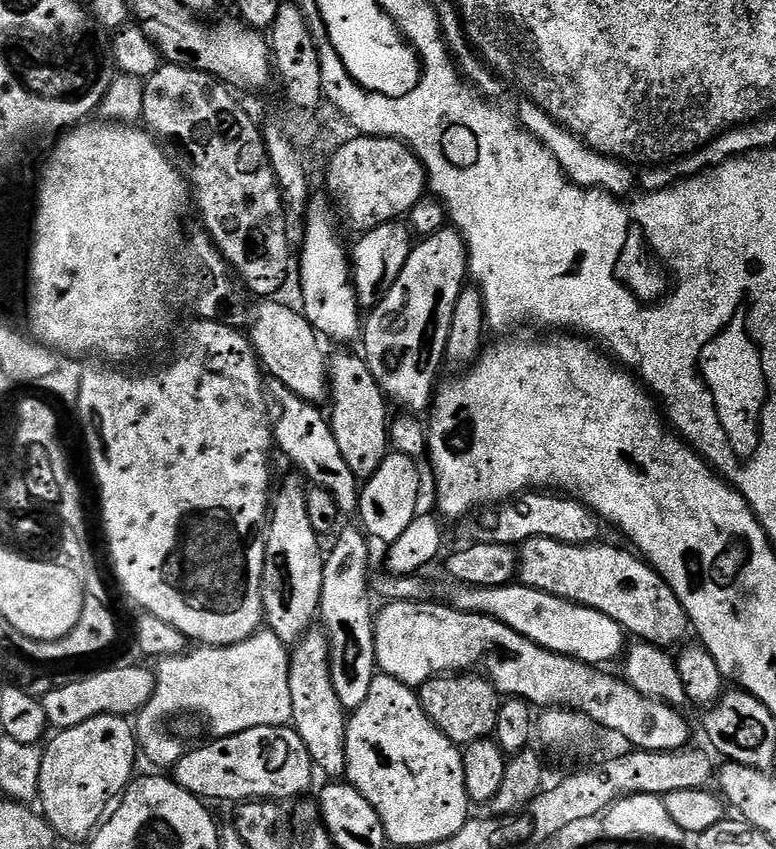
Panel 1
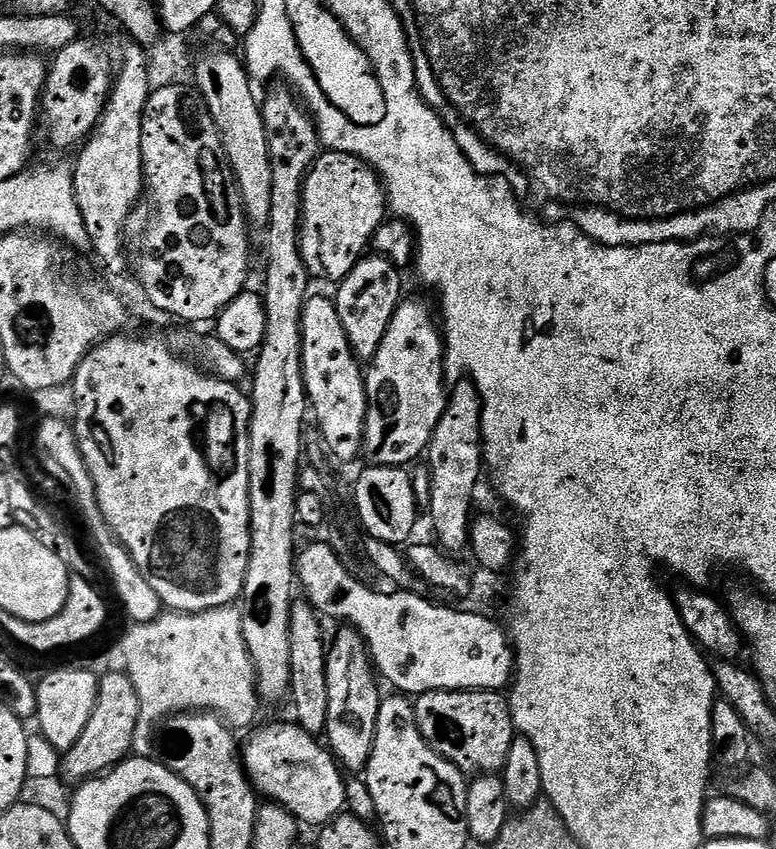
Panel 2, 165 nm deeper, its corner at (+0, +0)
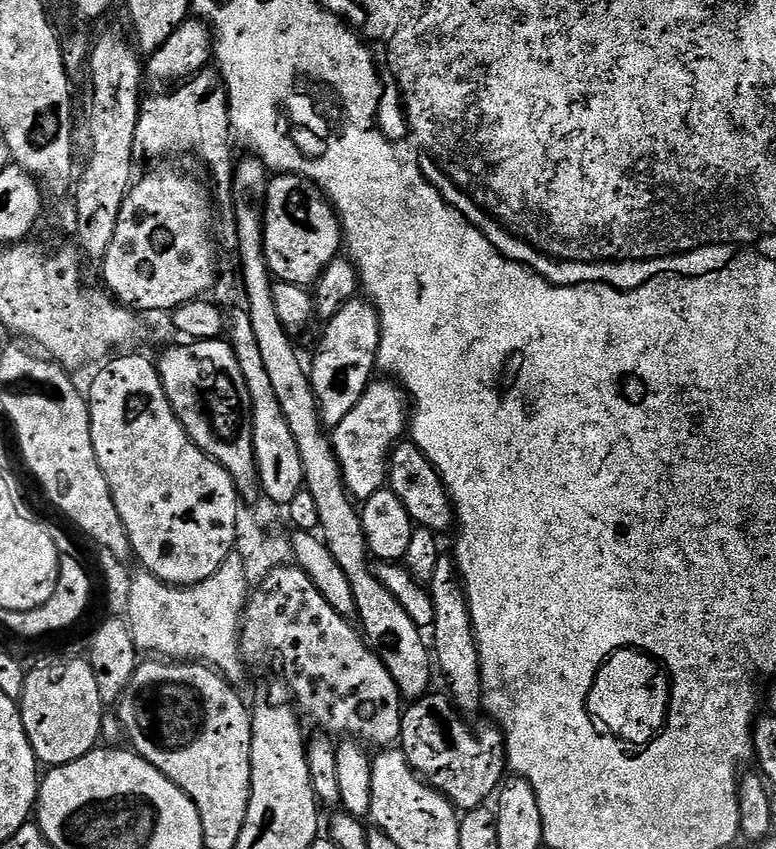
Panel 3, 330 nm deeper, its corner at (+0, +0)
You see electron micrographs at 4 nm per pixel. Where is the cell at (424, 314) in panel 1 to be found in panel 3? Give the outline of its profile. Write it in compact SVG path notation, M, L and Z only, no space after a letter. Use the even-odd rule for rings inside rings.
M373 379L358 406L354 406L354 410L350 410L350 414L346 414L331 433L340 469L344 471L344 485L348 487L348 495L357 501L369 500L387 485L392 450L400 443L410 424L409 409L404 409L404 403L409 403L409 400L408 393L395 379Z

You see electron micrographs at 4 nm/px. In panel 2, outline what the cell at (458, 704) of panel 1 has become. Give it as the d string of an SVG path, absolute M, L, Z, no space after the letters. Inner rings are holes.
M499 691L424 692L415 697L414 707L416 725L424 741L458 771L472 778L503 773L514 739L514 725L512 709Z

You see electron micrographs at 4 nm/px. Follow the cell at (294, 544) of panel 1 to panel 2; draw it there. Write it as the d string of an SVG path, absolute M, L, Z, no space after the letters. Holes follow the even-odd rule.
M295 603L291 610L290 636L290 701L296 711L295 723L310 733L319 737L327 726L327 690L326 668L328 648L324 642L324 628L319 624L316 610L307 603Z

